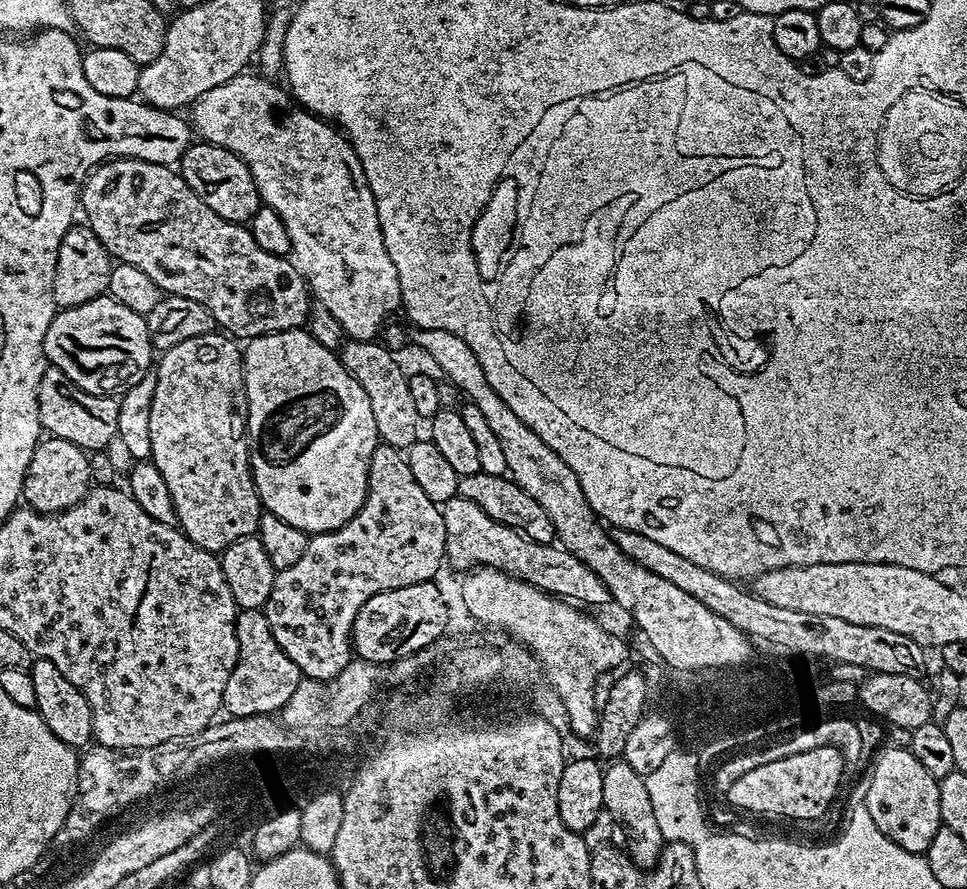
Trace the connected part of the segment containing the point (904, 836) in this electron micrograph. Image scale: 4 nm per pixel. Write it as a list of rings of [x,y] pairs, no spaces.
[[[907,747],[884,748],[872,764],[872,777],[868,780],[868,789],[862,796],[874,826],[886,834],[902,850],[917,854],[927,853],[934,834],[942,826],[940,819],[940,781],[933,778],[926,766],[918,763],[918,758],[908,752]]]

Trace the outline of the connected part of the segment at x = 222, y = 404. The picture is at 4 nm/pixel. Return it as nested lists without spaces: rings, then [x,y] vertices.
[[[219,331],[210,334],[202,334],[198,338],[186,338],[186,342],[178,342],[178,346],[167,349],[164,356],[159,357],[154,371],[158,378],[158,386],[154,386],[154,406],[150,406],[150,450],[152,451],[152,463],[158,466],[158,474],[166,478],[166,487],[170,489],[170,498],[174,498],[174,510],[176,511],[176,524],[181,532],[190,538],[202,550],[221,553],[229,548],[238,538],[246,538],[253,535],[259,529],[262,515],[260,495],[256,489],[256,483],[252,477],[252,467],[248,457],[248,399],[244,393],[244,357],[241,345],[231,335],[221,334]]]

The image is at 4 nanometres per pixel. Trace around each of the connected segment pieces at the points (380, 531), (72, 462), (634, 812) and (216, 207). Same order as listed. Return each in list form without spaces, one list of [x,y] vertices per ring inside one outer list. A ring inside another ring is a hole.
[[[377,443],[370,458],[368,493],[358,514],[338,530],[315,533],[302,558],[298,558],[294,566],[276,573],[274,590],[270,590],[270,598],[262,609],[266,622],[270,622],[274,642],[286,650],[290,662],[294,662],[307,679],[335,681],[343,677],[348,663],[354,660],[352,627],[354,618],[358,618],[358,610],[362,610],[362,602],[386,590],[432,580],[440,563],[445,563],[445,546],[446,526],[441,505],[418,486],[418,478],[410,474],[407,455],[401,449]]]
[[[44,438],[37,443],[30,458],[28,473],[24,479],[22,500],[27,507],[36,512],[65,512],[87,496],[93,487],[91,467],[88,465],[89,453],[74,446],[74,442]]]
[[[623,758],[613,759],[603,769],[602,798],[607,815],[610,814],[624,827],[628,839],[626,851],[629,858],[640,868],[652,868],[660,860],[660,849],[666,841],[662,830],[658,830],[658,818],[654,818],[654,806],[650,806],[650,790],[646,790],[646,779],[634,771]]]
[[[203,142],[189,143],[180,158],[178,171],[190,186],[190,190],[194,190],[194,194],[198,194],[198,198],[202,198],[202,202],[206,202],[206,206],[210,206],[210,210],[214,210],[214,214],[222,218],[248,222],[262,207],[262,201],[254,186],[254,178],[250,170],[244,165],[242,158],[238,158],[222,146]]]

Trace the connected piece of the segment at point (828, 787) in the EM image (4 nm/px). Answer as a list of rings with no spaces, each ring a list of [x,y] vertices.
[[[823,744],[814,750],[790,754],[777,760],[765,759],[754,770],[746,770],[726,793],[736,808],[757,812],[760,816],[785,816],[788,820],[816,820],[832,804],[844,780],[844,755],[835,744]]]

